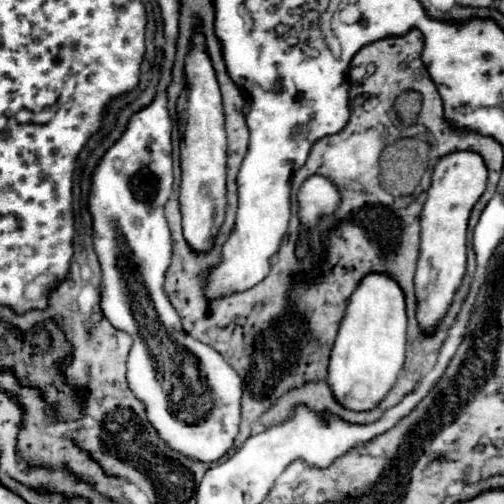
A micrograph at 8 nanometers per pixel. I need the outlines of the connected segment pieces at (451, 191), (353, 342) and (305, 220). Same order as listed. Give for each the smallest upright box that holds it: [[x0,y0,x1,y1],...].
[[416,152,488,330],[328,272,406,410],[298,176,340,228]]

